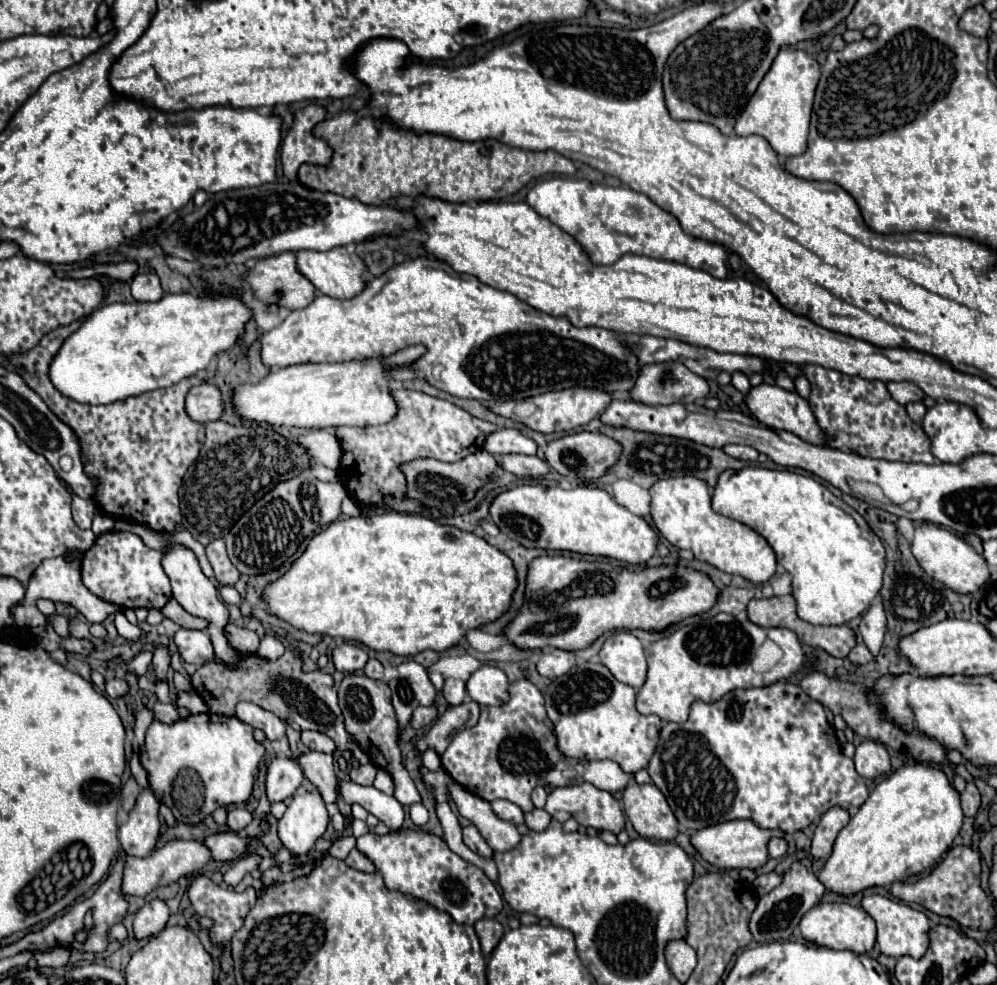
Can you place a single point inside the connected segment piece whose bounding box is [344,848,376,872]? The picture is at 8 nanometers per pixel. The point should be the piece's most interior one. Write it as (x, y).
(356, 859)

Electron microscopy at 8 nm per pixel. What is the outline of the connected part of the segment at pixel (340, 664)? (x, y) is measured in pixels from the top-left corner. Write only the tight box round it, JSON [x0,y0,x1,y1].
[332,642,368,674]

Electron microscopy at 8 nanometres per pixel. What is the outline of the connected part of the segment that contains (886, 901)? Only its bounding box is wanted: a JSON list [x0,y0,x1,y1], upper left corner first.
[862,896,930,958]

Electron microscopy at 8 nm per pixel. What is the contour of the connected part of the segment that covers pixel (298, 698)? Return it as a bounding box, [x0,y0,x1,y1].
[192,648,356,750]

